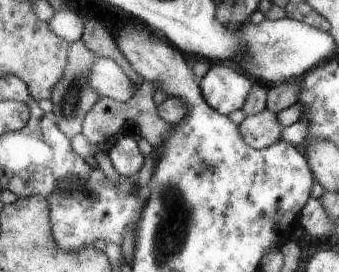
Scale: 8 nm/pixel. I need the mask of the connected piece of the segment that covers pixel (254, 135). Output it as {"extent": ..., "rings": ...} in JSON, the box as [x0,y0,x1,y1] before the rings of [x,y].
{"extent":[238,108,284,150],"rings":[[[266,108],[254,115],[246,115],[238,124],[243,140],[251,147],[261,150],[281,140],[284,126],[278,121],[277,115]]]}

